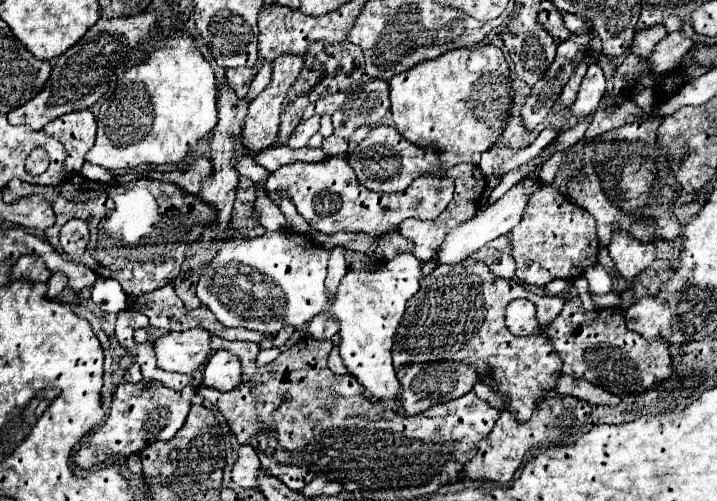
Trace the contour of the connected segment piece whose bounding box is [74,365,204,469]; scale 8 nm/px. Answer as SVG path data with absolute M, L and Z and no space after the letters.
M204 365L194 373L192 385L184 387L182 391L172 391L164 387L158 381L142 379L138 383L122 381L118 385L118 391L114 393L114 401L110 407L110 415L106 423L94 431L88 439L88 443L74 455L74 465L78 469L90 469L92 465L100 465L100 461L106 461L108 457L124 459L134 453L144 451L154 441L168 441L174 437L174 433L184 425L186 415L190 411L190 401L196 393L194 387L202 383L204 377Z

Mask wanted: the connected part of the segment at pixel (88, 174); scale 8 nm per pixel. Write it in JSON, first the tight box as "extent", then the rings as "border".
{"extent":[82,163,114,183],"border":[[[84,163],[82,167],[82,177],[90,179],[90,181],[98,181],[98,183],[114,183],[114,177],[110,171],[98,167],[98,165],[90,165],[90,163]]]}

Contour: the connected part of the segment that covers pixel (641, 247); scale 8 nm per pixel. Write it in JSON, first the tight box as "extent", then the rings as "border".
{"extent":[608,225,656,279],"border":[[[614,225],[614,235],[608,245],[610,257],[624,279],[634,279],[656,259],[654,243],[642,243],[630,233],[624,233]]]}

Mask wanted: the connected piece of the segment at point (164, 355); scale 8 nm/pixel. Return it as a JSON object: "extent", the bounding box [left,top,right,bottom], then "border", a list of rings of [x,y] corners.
{"extent":[156,327,210,375],"border":[[[194,327],[180,333],[166,333],[156,339],[158,367],[164,371],[176,371],[192,375],[202,363],[210,359],[210,333],[202,327]]]}

